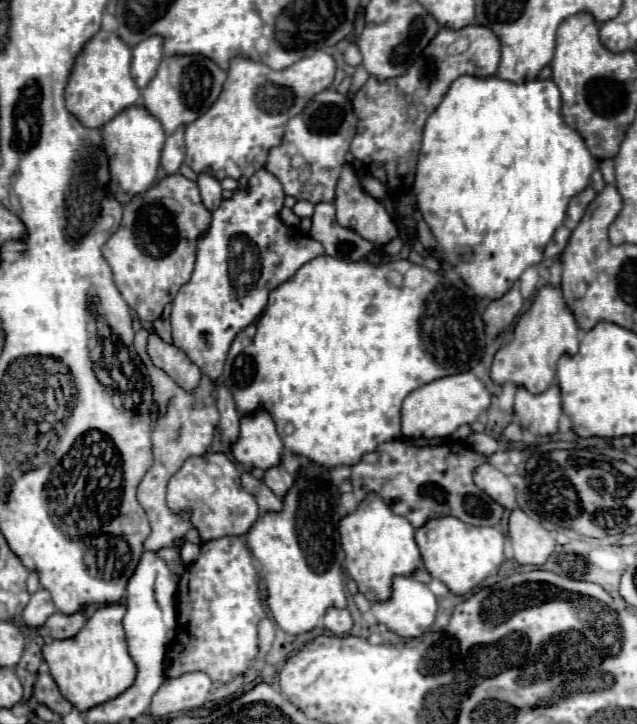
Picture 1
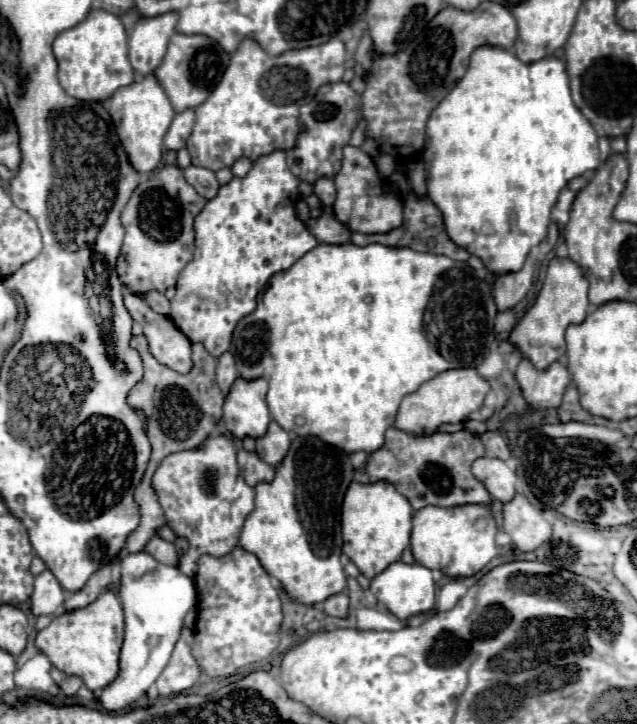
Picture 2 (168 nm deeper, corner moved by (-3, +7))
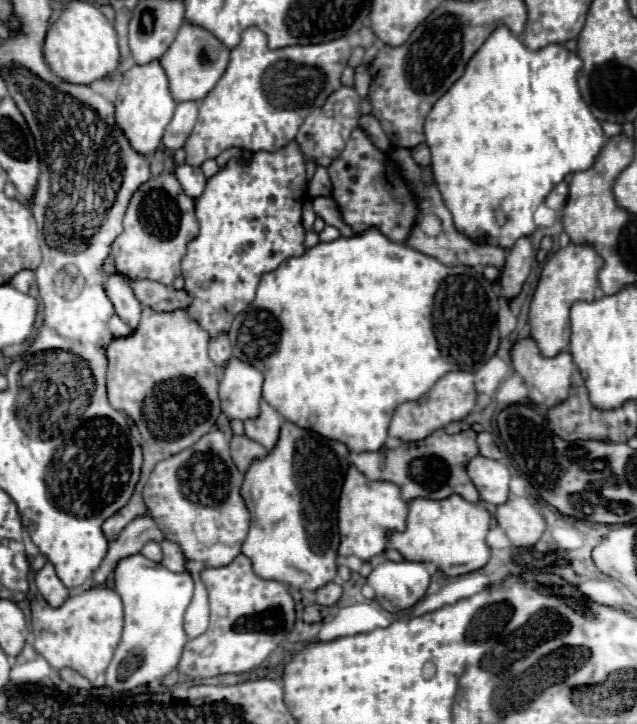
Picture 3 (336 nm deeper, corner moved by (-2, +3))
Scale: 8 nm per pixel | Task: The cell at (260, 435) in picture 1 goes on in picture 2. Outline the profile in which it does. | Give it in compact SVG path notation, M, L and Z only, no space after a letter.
M236 378L224 400L226 430L236 438L264 436L270 424L270 412L266 406L266 380Z

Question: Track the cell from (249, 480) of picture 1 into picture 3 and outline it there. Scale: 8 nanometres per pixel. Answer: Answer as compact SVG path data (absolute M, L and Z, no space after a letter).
M233 436L231 440L231 458L235 460L235 466L239 472L247 472L253 460L265 458L267 450L261 444L255 444L247 436Z

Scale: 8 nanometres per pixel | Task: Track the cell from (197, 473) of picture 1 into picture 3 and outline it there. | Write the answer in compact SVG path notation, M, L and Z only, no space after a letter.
M213 430L191 448L161 460L143 488L143 500L151 518L161 526L167 540L183 548L189 574L195 580L195 596L185 612L185 632L189 640L203 634L209 624L209 600L199 572L203 568L227 566L241 554L241 544L249 532L251 514L241 496L241 484L243 474L229 456L229 440L221 430Z

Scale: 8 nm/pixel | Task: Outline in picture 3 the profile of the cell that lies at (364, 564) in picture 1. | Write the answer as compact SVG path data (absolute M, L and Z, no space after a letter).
M355 466L349 468L341 498L339 498L339 556L357 556L369 562L375 556L383 556L389 546L391 532L403 532L407 518L407 502L391 482L371 482Z

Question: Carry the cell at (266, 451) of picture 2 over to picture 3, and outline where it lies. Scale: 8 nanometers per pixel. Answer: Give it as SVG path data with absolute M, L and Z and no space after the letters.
M261 402L259 418L245 422L245 436L259 442L267 450L273 450L279 440L283 422L285 420L275 412L275 408L271 408L267 402Z

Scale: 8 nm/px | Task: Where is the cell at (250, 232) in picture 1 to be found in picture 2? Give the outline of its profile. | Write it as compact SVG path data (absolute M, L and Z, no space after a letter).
M286 152L260 156L246 176L234 176L228 184L220 186L216 198L208 200L194 220L196 250L194 258L180 272L170 318L190 342L204 344L204 348L216 358L230 348L236 322L256 308L256 296L268 278L276 272L288 270L296 260L300 260L318 244L316 238L308 232L306 224L296 216L298 184L298 176L294 176L286 164Z

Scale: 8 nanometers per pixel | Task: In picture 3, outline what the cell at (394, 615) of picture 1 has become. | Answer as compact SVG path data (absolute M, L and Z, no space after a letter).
M383 560L367 576L367 584L375 590L375 600L387 612L413 608L427 592L431 572L423 562L391 562Z

